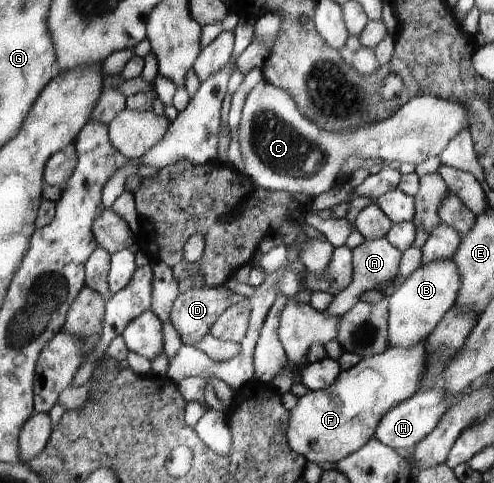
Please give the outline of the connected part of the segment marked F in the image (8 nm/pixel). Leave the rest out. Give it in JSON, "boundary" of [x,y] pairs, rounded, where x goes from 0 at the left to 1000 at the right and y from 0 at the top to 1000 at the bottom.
{"boundary":[[[860,704],[826,720],[789,714],[769,733],[731,741],[711,764],[692,768],[674,797],[652,807],[626,807],[619,818],[605,822],[601,839],[589,851],[581,892],[583,919],[593,934],[615,942],[619,952],[648,965],[682,959],[688,950],[729,932],[759,905],[763,882],[787,849],[834,824],[844,812],[860,807],[854,803],[866,789],[868,743],[870,718]]]}

